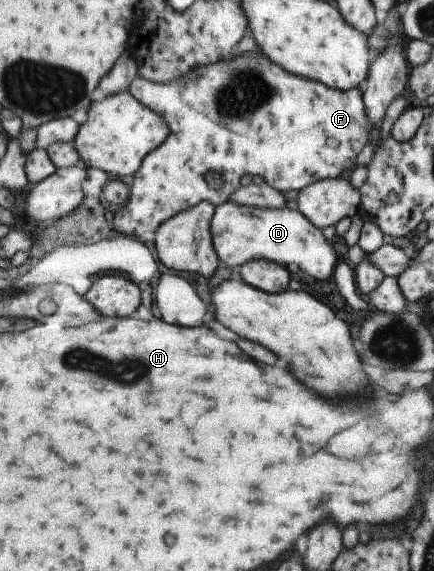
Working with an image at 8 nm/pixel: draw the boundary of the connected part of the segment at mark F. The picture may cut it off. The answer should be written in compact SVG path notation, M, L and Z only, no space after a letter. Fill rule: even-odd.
M258 49L244 52L232 61L225 59L206 66L193 68L182 78L177 78L176 80L171 80L164 84L156 84L135 76L128 83L127 90L133 96L133 99L144 104L146 108L149 108L149 111L160 115L169 128L168 137L165 138L159 146L153 148L145 155L137 171L133 173L133 175L130 175L127 180L127 188L129 190L127 200L122 204L120 209L117 209L117 211L113 213L112 229L119 234L131 235L131 237L146 238L152 236L160 223L181 213L183 210L193 207L200 201L205 200L214 206L224 202L234 192L234 189L238 187L238 181L243 175L250 175L251 177L257 175L257 177L261 177L261 179L265 181L265 184L270 185L273 189L282 193L285 193L285 191L293 191L293 189L295 189L295 191L301 190L306 185L325 178L343 177L344 174L350 173L355 167L355 159L367 140L370 141L374 137L374 132L371 131L373 128L370 127L368 120L364 116L362 91L360 91L359 88L338 90L313 80L306 80L301 76L295 77L295 75L289 75L283 68L269 63L269 61L263 57L263 53ZM207 171L215 171L215 173L219 173L221 177L223 177L224 181L219 190L215 191L207 186L205 182L205 173L207 173Z

